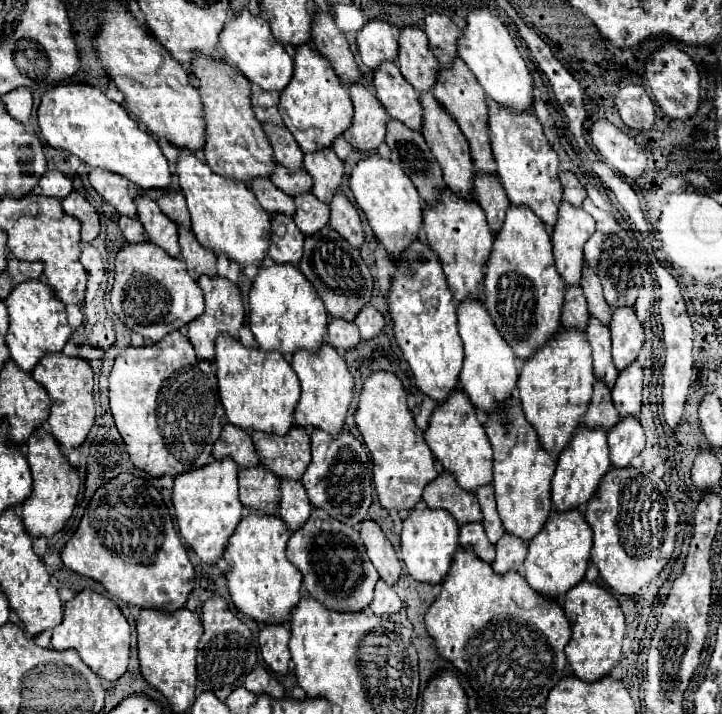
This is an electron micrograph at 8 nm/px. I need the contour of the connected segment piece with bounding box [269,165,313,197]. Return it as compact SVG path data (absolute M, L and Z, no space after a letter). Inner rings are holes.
M277 165L277 169L273 169L273 177L269 177L269 179L291 197L295 197L297 193L303 193L303 191L309 191L313 185L313 179L309 177L309 173L305 173L305 171L297 173L297 171L279 167L279 165Z

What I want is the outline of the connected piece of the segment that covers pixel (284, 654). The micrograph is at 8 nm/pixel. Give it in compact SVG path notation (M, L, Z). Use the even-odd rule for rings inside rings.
M263 625L259 631L259 645L265 663L279 675L285 675L289 669L289 629L285 625Z

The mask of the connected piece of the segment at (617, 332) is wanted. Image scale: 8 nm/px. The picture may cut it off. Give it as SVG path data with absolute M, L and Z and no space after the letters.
M617 307L613 309L609 329L613 337L615 367L625 369L631 361L637 359L637 353L643 345L643 339L645 339L643 325L631 307Z

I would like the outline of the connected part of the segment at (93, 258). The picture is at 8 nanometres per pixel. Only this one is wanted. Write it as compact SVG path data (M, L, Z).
M87 245L83 251L81 251L81 265L85 267L87 271L87 277L91 283L101 283L101 277L105 273L105 265L101 261L101 255L95 247Z

